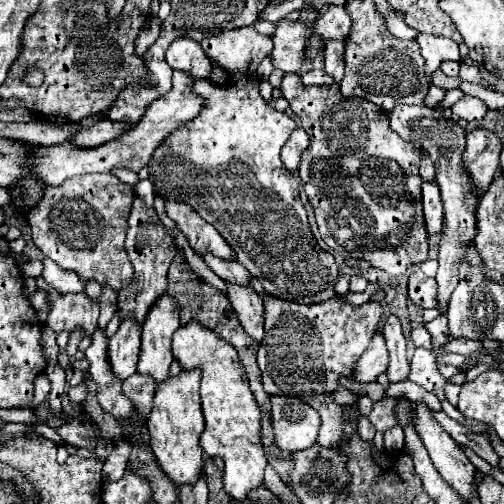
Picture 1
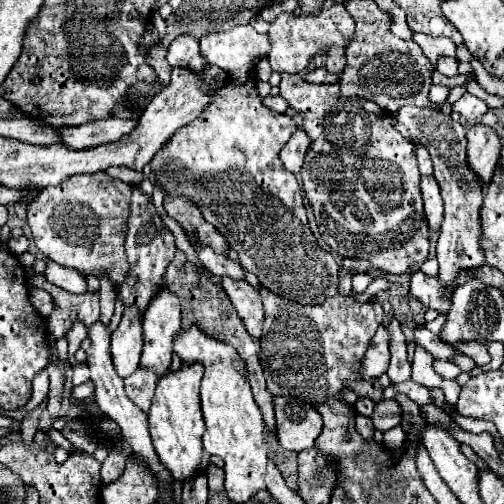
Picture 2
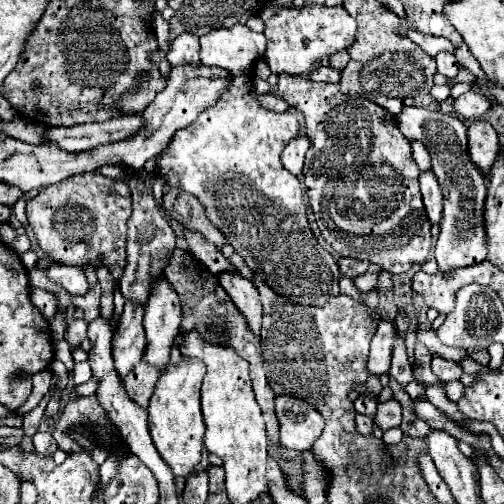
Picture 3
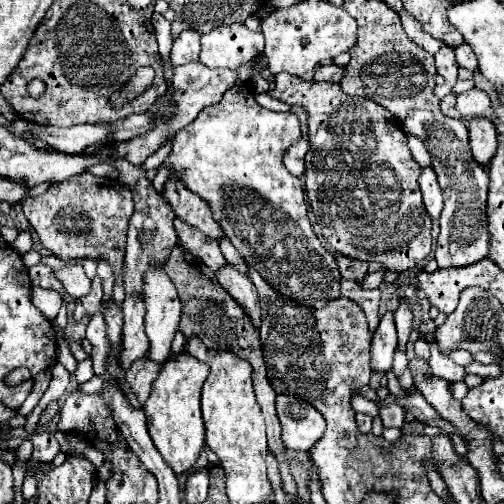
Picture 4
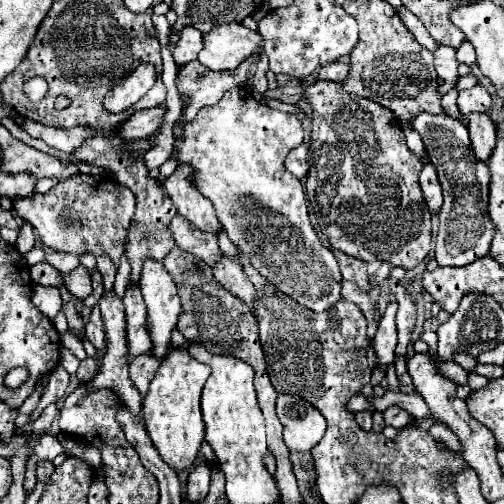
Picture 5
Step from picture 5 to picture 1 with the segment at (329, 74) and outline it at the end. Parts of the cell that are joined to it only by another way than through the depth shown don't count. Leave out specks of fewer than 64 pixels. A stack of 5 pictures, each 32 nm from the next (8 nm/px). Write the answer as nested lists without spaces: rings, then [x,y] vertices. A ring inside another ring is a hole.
[[[308,70],[300,76],[304,84],[332,84],[332,78],[324,70]]]

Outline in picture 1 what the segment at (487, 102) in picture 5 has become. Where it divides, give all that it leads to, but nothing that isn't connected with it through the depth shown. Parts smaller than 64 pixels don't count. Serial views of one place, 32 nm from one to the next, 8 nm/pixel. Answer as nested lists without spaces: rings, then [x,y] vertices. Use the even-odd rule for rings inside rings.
[[[462,96],[452,106],[452,114],[456,114],[460,120],[466,120],[470,126],[478,124],[486,112],[488,112],[488,106],[480,98],[472,98],[472,96]]]

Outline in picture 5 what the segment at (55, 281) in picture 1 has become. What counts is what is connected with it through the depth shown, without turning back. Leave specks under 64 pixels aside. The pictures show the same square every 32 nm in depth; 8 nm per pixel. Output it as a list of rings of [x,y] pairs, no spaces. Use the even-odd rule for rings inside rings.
[[[76,266],[72,272],[64,272],[62,282],[74,298],[86,298],[88,294],[92,294],[92,282],[84,266]]]

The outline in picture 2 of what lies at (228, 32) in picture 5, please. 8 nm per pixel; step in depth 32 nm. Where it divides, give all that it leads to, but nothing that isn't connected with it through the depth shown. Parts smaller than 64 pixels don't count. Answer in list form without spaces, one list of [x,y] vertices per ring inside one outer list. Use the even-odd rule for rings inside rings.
[[[236,26],[228,32],[204,36],[199,43],[206,61],[226,70],[228,82],[216,90],[212,102],[194,122],[176,130],[156,152],[150,162],[152,174],[148,178],[154,180],[154,184],[158,184],[164,192],[188,196],[188,200],[200,208],[202,216],[214,224],[220,234],[224,234],[230,248],[238,254],[240,264],[248,272],[256,274],[264,288],[300,304],[322,304],[328,296],[338,294],[338,264],[330,252],[318,246],[314,234],[310,232],[300,182],[284,168],[278,156],[282,146],[298,128],[296,120],[290,114],[280,114],[266,108],[256,90],[254,68],[258,60],[268,56],[270,40],[266,34],[258,34],[252,26]]]

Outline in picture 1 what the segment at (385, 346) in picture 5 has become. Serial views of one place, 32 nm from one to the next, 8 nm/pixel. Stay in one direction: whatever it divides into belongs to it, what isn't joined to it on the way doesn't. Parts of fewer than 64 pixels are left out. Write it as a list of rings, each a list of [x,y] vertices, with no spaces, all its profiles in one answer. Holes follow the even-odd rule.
[[[376,332],[364,356],[360,356],[360,360],[354,364],[352,378],[356,382],[374,382],[382,372],[386,372],[386,368],[388,368],[388,350],[384,348],[384,336]]]

